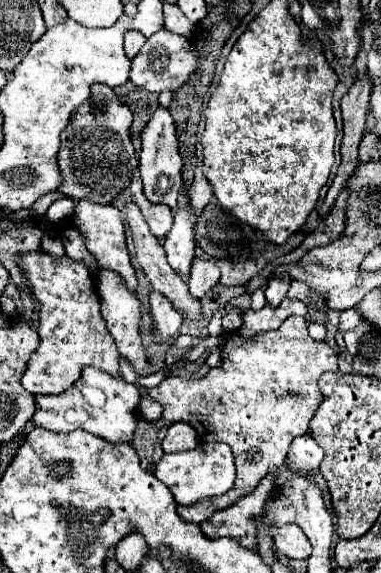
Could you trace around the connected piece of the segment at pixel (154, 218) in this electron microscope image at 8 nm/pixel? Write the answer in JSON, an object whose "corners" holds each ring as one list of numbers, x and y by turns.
{"corners":[[137,201,143,209,147,209,145,211,145,215,147,215,147,223,149,223,149,227,151,227,151,233,155,235,155,237,165,237,167,233,169,233,169,229,173,227,173,215,171,215,171,209,167,207,167,211,165,211,165,215,161,215,163,211,161,211,161,205,153,205,153,203,149,203,149,201]]}

